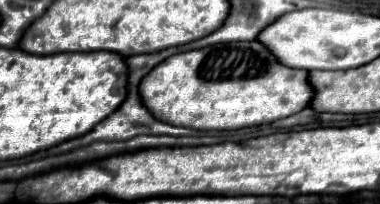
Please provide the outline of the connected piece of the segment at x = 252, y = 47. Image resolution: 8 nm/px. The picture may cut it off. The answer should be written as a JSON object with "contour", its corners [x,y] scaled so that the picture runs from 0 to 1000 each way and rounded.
{"contour":[[[626,201],[553,221],[537,240],[442,279],[374,387],[368,466],[389,544],[432,603],[521,642],[595,642],[716,603],[726,583],[747,583],[805,534],[805,505],[816,505],[816,407],[805,407],[805,368],[811,348],[763,338],[737,309],[732,279],[716,270],[711,240],[684,201]]]}

